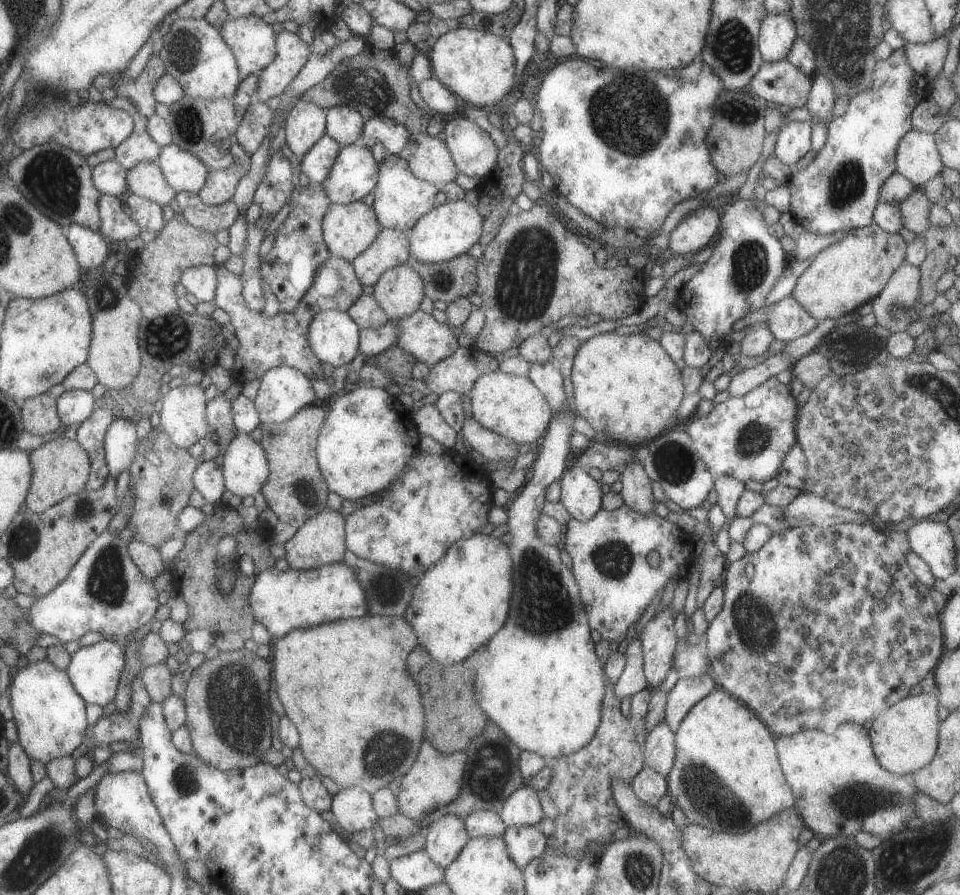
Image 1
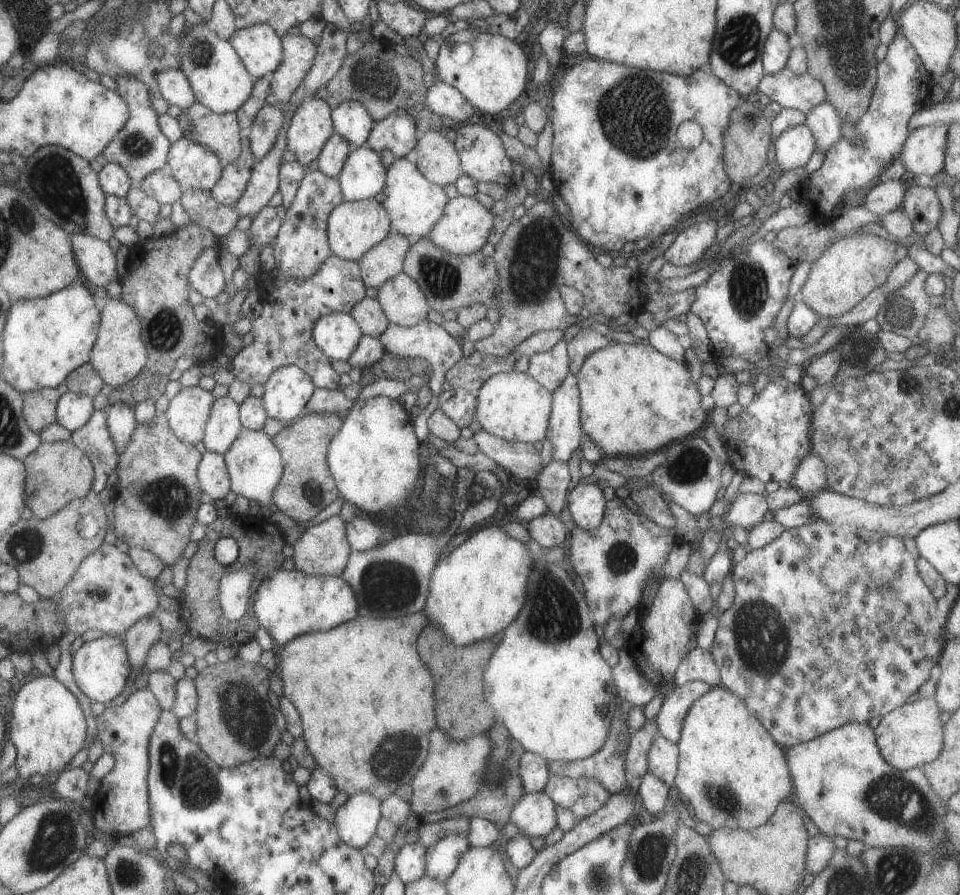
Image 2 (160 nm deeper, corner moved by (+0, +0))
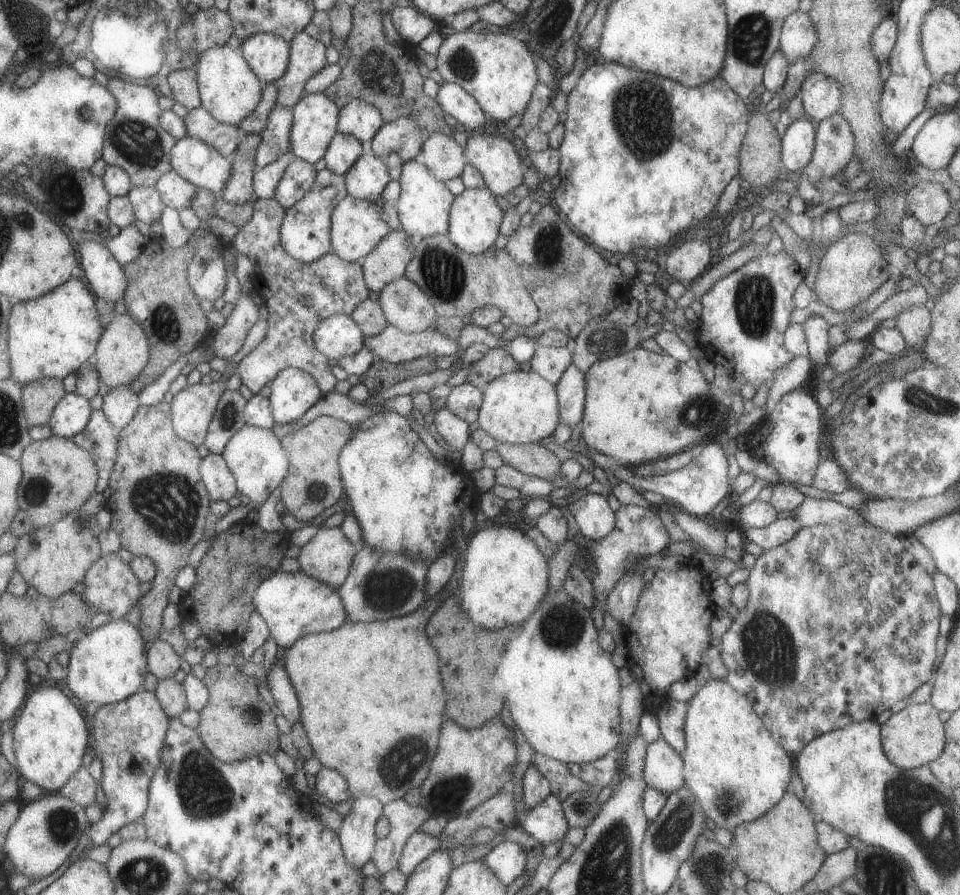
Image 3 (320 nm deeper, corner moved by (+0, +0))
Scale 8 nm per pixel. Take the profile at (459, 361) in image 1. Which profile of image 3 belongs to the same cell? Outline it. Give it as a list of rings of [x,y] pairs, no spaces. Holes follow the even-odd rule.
[[[489,348],[481,358],[471,364],[466,382],[482,390],[494,378],[517,370],[518,362],[505,349]]]

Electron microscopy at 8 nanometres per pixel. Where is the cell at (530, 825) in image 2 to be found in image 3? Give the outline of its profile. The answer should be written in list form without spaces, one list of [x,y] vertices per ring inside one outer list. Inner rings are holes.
[[[553,794],[532,809],[525,810],[518,824],[543,846],[563,840],[569,827],[563,816],[562,801]]]

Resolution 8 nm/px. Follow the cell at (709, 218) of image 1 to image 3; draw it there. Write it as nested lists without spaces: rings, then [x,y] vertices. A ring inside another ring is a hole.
[[[701,232],[696,239],[689,240],[672,249],[666,256],[664,266],[671,278],[675,278],[675,280],[684,284],[693,282],[707,268],[709,262],[711,262],[711,248],[709,248],[708,237],[704,237]]]

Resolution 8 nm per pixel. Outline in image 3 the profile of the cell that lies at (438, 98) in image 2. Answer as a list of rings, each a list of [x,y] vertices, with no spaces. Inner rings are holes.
[[[443,82],[438,88],[435,100],[444,113],[453,116],[459,124],[469,126],[469,132],[479,131],[486,122],[482,108],[458,84]]]

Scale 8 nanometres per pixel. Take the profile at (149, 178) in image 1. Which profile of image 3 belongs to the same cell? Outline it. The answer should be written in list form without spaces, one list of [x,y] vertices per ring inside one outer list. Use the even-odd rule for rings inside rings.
[[[175,170],[164,174],[155,187],[159,189],[167,207],[173,207],[180,211],[191,209],[199,192],[198,186],[183,178]]]

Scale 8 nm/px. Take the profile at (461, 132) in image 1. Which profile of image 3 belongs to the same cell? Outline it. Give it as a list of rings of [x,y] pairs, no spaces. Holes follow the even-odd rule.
[[[479,131],[468,132],[468,138],[463,148],[465,160],[474,169],[477,169],[483,180],[486,188],[489,189],[494,196],[502,196],[511,192],[513,188],[517,188],[522,184],[523,171],[526,164],[519,159],[519,154],[515,151],[511,142],[499,136],[491,136],[482,134]]]

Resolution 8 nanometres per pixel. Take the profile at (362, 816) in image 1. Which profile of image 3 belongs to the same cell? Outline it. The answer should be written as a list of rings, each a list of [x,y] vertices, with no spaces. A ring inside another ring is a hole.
[[[361,797],[355,800],[351,810],[342,818],[338,831],[344,857],[351,867],[361,870],[370,859],[376,841],[374,826],[382,815],[382,804],[373,797]]]

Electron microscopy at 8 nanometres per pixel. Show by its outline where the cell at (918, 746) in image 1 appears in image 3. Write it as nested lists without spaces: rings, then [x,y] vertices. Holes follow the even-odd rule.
[[[929,702],[906,705],[902,710],[891,713],[889,718],[880,724],[880,743],[883,754],[900,769],[914,769],[927,765],[936,759],[944,749],[944,724],[937,717]]]

